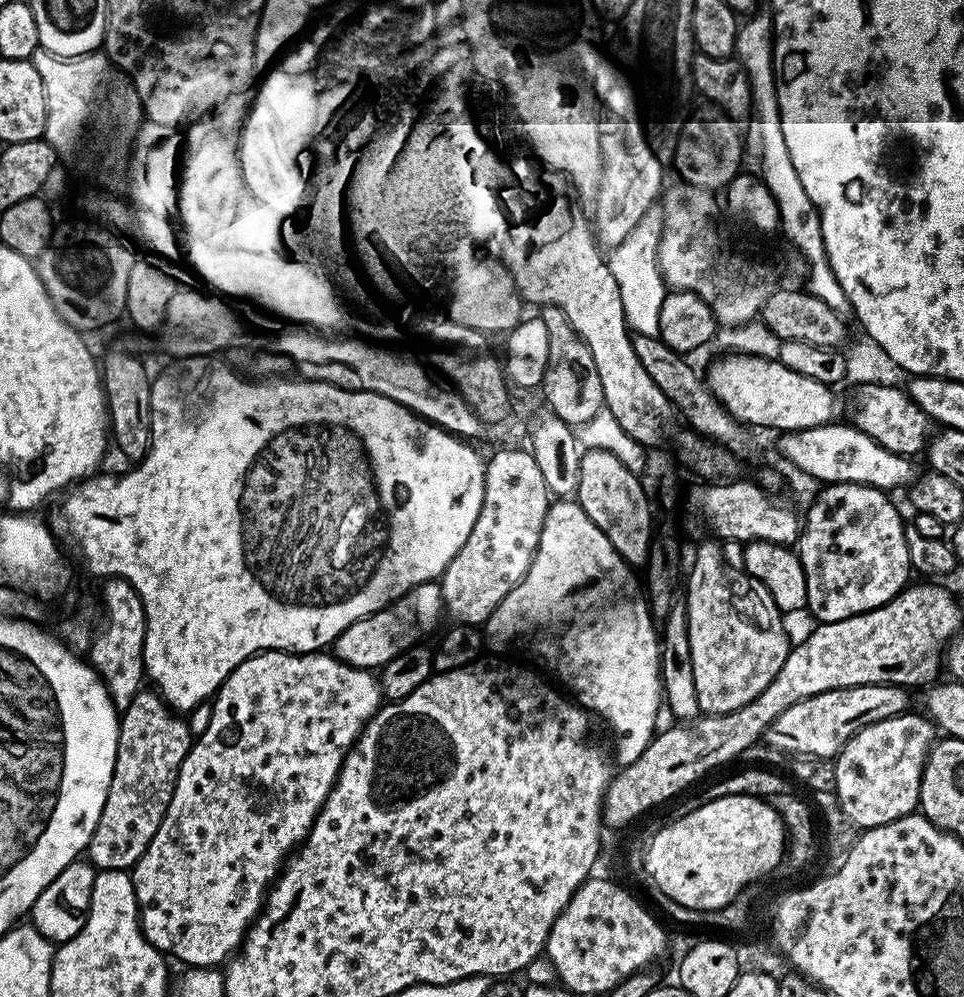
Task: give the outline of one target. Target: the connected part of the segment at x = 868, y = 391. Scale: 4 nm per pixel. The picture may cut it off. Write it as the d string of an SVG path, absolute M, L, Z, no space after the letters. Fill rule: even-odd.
M866 385L857 387L855 392L856 420L854 419L854 426L862 430L862 434L874 438L878 446L886 446L886 450L899 456L916 458L919 452L921 455L925 451L930 433L934 428L933 421L928 419L922 406L918 406L908 397L903 387Z

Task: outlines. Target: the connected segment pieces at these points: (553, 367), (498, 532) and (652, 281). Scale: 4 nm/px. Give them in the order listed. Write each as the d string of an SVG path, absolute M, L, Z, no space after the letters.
M551 306L543 309L538 319L546 326L550 354L546 362L546 372L542 385L547 411L552 412L569 426L579 426L604 408L602 380L598 378L598 368L590 358L590 350L580 341L570 326L566 314L560 308Z
M527 447L500 448L492 457L487 457L484 465L484 493L482 494L482 510L478 510L478 522L474 522L474 530L470 530L470 538L466 538L462 550L454 554L450 566L446 566L444 575L438 583L444 599L444 611L452 624L470 624L483 626L488 623L490 614L496 607L526 578L526 570L530 570L530 562L534 562L534 554L538 550L538 538L542 538L542 522L546 522L550 493L542 474L538 471L538 462L534 462L531 451Z
M652 205L642 216L637 226L626 236L624 242L611 249L607 257L608 269L618 285L618 294L621 295L624 320L629 329L635 334L657 339L659 311L668 290L661 278L660 268L657 265L658 242L660 241L662 226L664 225L664 211L661 205Z

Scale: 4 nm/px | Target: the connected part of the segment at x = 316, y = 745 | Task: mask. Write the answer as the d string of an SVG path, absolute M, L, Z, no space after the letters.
M259 652L256 656L251 656L246 662L242 662L237 668L224 679L224 684L216 693L211 701L212 716L208 720L208 725L204 733L195 737L192 748L186 754L186 758L182 762L182 766L178 770L178 778L174 786L174 794L170 798L170 806L166 810L166 814L162 818L162 826L158 826L158 834L154 834L154 838L150 842L150 846L146 846L146 850L142 854L142 858L130 870L132 881L134 882L134 894L136 901L140 907L140 929L143 930L144 936L155 946L158 951L163 952L165 957L171 958L173 961L181 960L184 966L193 968L211 968L220 966L225 963L244 943L244 938L248 934L248 929L252 927L252 923L260 915L260 909L264 907L264 898L268 895L268 889L272 887L278 873L283 869L287 859L304 843L308 838L308 831L314 826L316 815L322 810L322 806L326 802L326 798L330 794L330 790L336 785L336 779L340 774L340 767L344 765L344 759L348 757L348 752L352 749L356 739L360 737L360 733L364 731L364 727L371 722L373 716L380 711L382 707L382 689L379 679L367 668L351 668L348 664L343 664L341 660L336 659L332 654L293 654L290 652Z

